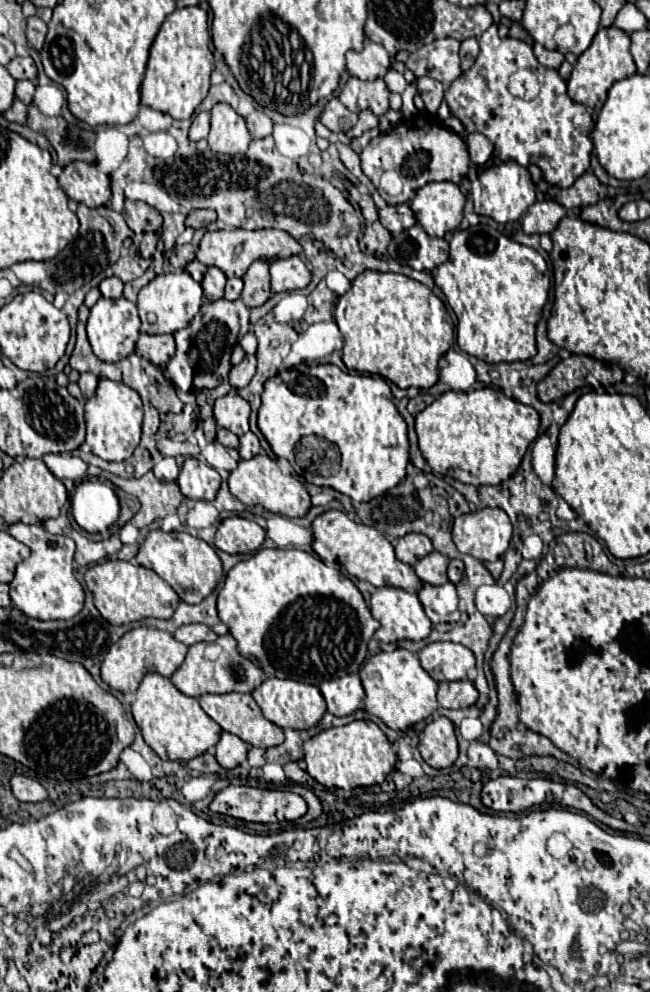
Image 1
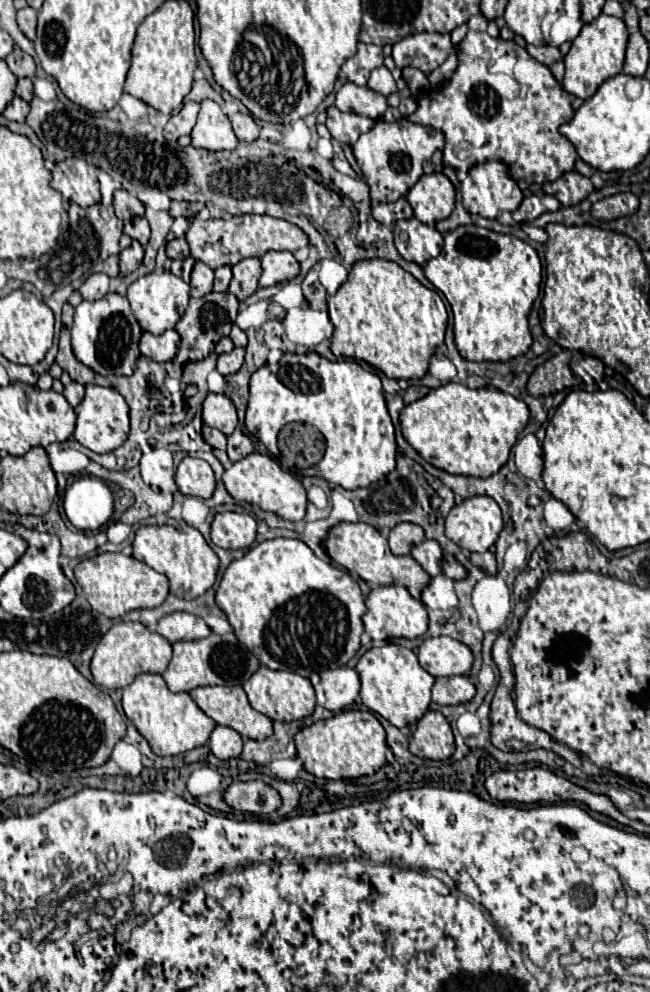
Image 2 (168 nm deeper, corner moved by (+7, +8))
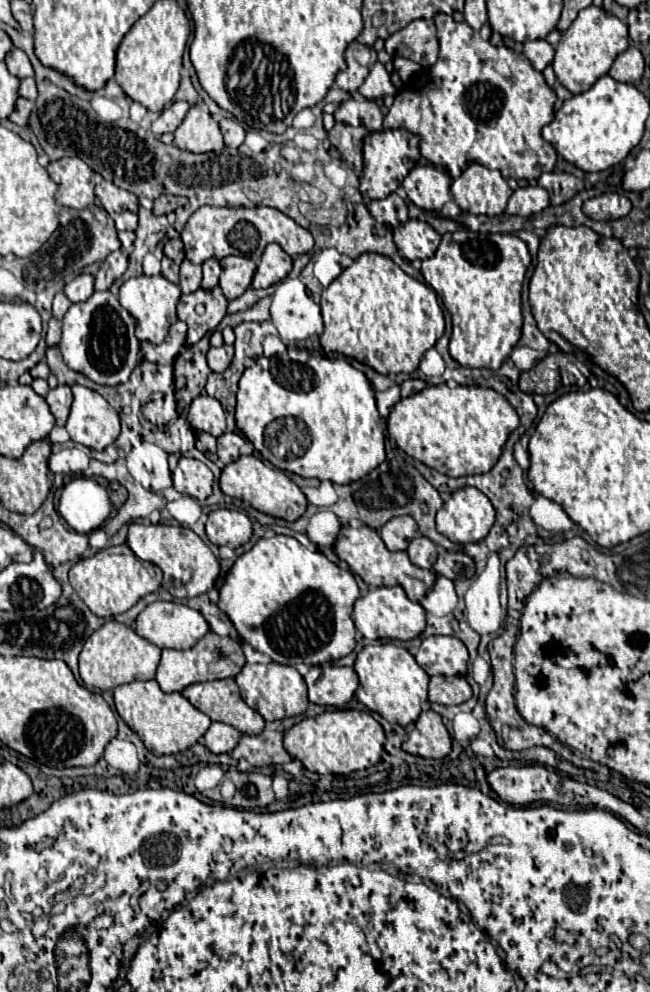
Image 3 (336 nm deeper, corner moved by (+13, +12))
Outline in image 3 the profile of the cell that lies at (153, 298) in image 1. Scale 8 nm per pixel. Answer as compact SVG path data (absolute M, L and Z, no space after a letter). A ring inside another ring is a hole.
M154 275L154 277L132 277L122 283L120 287L120 305L128 309L132 317L136 317L136 335L140 341L152 341L160 343L166 337L168 327L176 321L176 303L180 299L180 287L170 283L164 275Z

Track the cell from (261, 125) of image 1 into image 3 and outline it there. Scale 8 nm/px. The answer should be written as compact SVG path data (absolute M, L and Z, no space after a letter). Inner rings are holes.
M234 117L222 119L220 127L222 127L222 135L224 135L224 141L226 141L228 147L240 147L244 143L246 131L244 131L244 127Z

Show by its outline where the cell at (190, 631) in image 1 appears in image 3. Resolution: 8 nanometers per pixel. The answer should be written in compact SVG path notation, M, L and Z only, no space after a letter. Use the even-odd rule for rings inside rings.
M174 601L150 603L136 619L136 633L160 649L190 649L208 631L198 611Z

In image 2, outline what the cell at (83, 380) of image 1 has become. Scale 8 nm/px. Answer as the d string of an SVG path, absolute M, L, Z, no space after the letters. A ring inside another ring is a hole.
M70 383L66 389L64 389L64 397L68 399L68 403L72 407L78 407L80 401L84 399L84 385L80 383Z

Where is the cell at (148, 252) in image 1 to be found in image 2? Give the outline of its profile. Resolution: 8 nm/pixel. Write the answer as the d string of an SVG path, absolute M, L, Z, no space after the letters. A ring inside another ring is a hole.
M132 241L132 244L128 249L122 249L120 255L118 255L118 263L120 263L120 273L118 277L126 277L130 275L132 271L136 271L142 263L142 257L144 257L144 247L138 243L138 241Z

